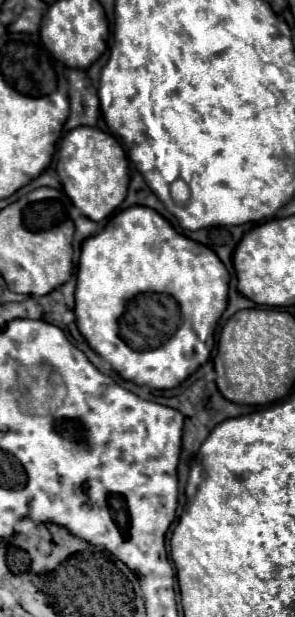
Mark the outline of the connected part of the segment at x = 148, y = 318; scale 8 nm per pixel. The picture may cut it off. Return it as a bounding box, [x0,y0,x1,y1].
[75,205,229,389]

